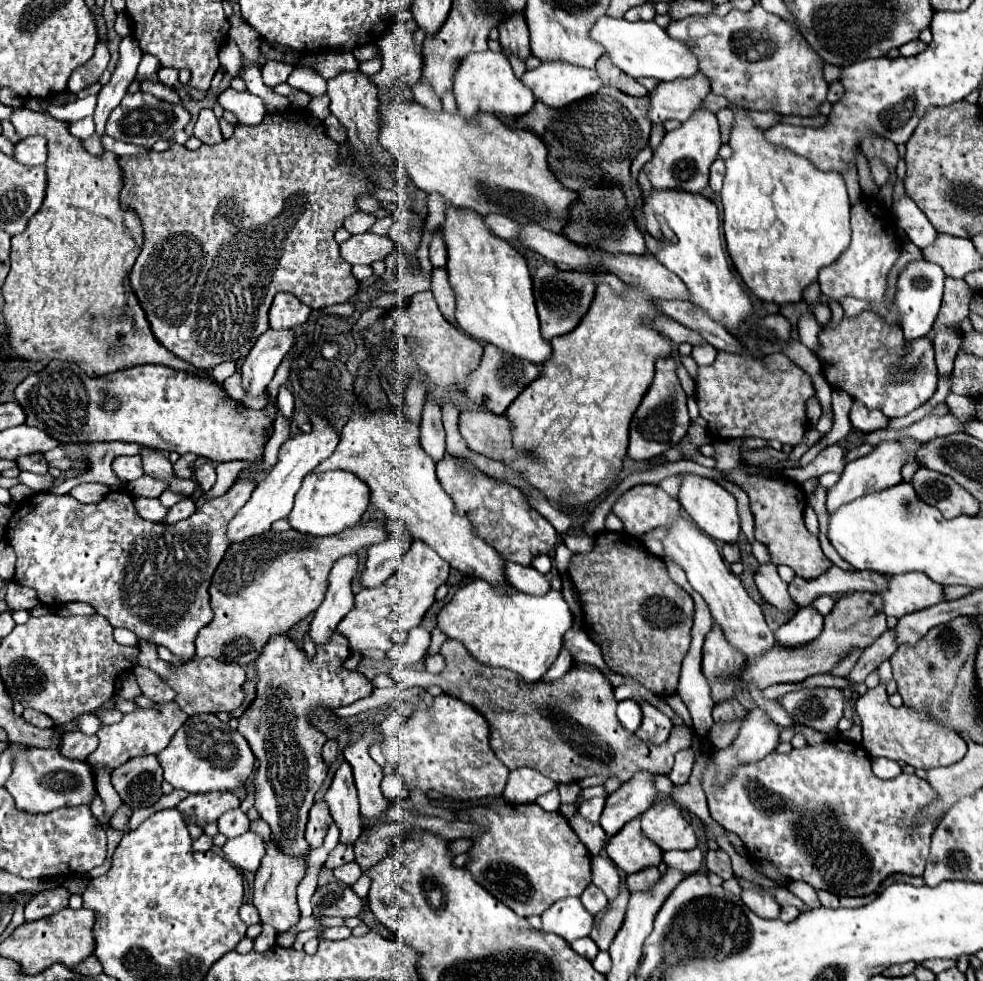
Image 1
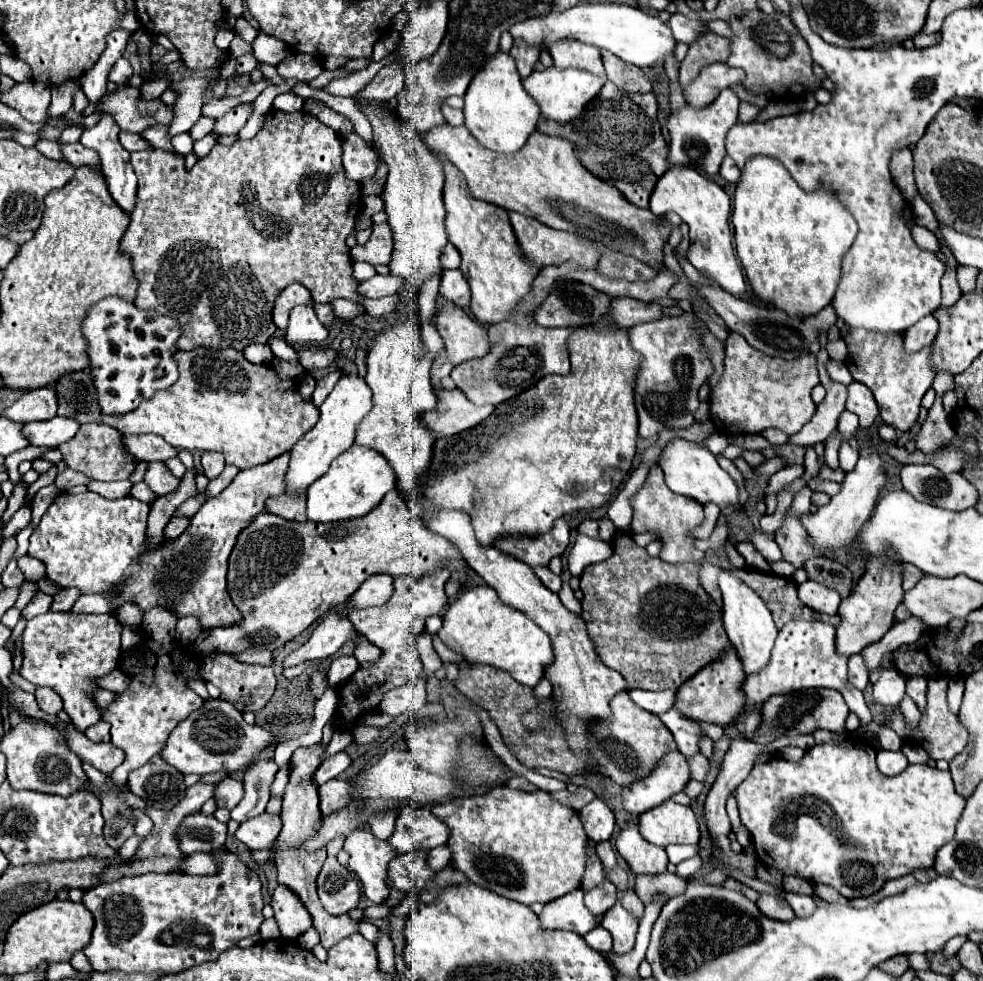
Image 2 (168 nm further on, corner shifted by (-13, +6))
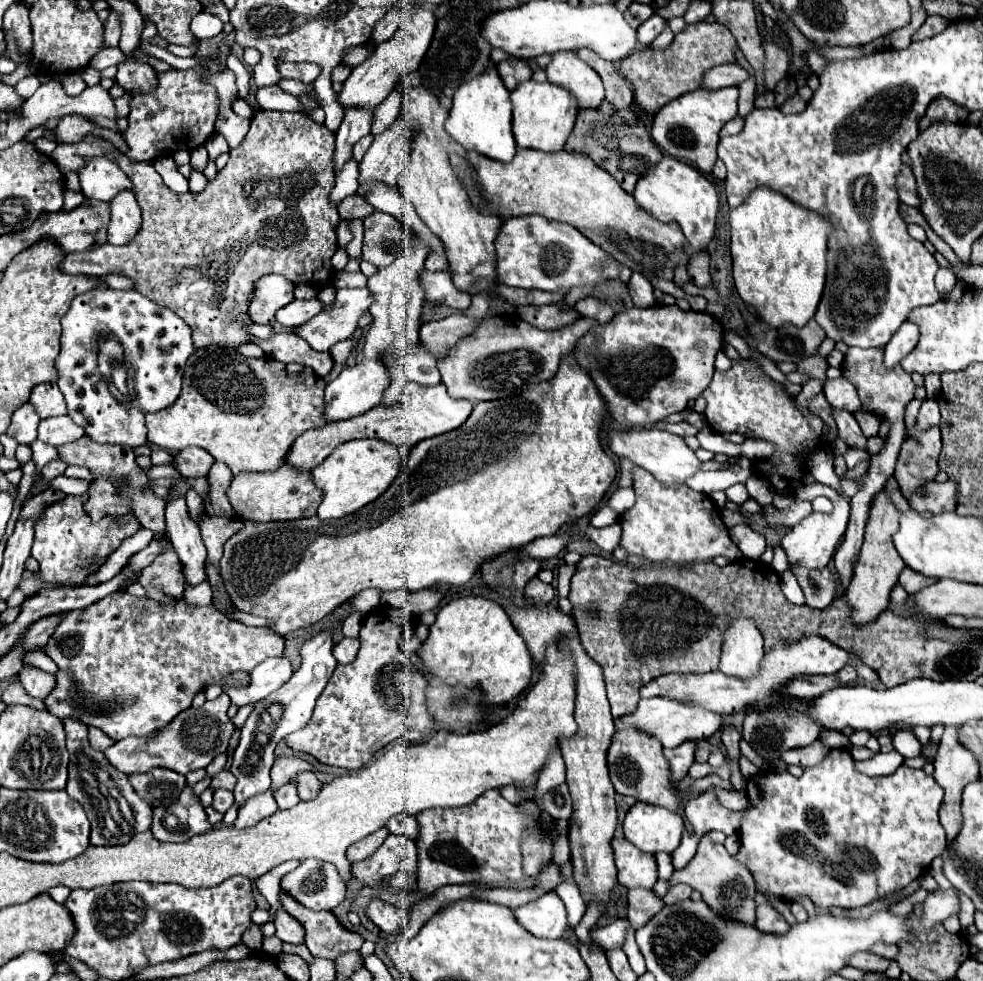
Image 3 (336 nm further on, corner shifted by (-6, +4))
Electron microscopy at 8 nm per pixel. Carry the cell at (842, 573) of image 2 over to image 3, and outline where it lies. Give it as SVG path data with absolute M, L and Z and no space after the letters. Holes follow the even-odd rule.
M793 567L791 569L803 589L805 605L809 607L825 607L829 605L837 595L837 577L835 571L823 567L823 569L803 569Z

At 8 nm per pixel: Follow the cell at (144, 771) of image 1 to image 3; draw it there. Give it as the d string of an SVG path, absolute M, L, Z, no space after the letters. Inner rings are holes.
M151 769L143 775L129 775L129 783L153 807L171 805L187 785L185 775L171 769Z

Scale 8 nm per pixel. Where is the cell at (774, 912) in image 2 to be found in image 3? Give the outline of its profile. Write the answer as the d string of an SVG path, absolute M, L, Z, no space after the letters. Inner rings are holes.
M759 905L757 907L757 923L755 927L763 933L773 933L773 935L783 935L789 931L787 921L779 911L775 911L771 905Z

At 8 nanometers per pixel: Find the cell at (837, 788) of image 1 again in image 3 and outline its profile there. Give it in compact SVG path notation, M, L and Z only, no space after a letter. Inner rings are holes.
M831 749L821 763L807 767L801 777L769 771L749 779L749 807L739 829L741 847L735 861L745 863L751 871L759 893L783 901L807 897L821 909L855 909L907 887L947 849L945 829L937 815L943 789L931 775L901 765L887 777L867 777L853 763L847 749Z

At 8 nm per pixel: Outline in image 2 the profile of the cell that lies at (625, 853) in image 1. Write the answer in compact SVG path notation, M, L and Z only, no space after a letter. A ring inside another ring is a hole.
M638 825L624 827L616 837L616 849L626 859L636 875L642 873L664 873L668 865L668 855L664 847L656 847L640 837Z

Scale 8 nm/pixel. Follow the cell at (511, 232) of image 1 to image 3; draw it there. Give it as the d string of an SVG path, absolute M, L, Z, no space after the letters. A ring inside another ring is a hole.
M539 215L511 217L503 223L495 247L497 281L509 287L559 293L569 291L573 285L595 287L605 281L603 265L607 263L609 255L567 223L547 221Z

